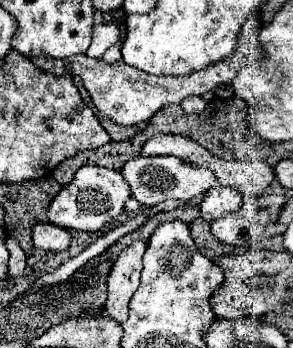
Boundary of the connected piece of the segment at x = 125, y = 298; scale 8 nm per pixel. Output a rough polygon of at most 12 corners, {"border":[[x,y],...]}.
{"border":[[144,242],[124,248],[108,274],[104,312],[118,324],[138,288]]}

